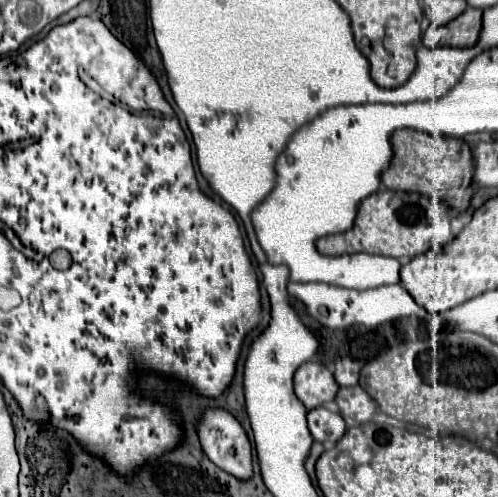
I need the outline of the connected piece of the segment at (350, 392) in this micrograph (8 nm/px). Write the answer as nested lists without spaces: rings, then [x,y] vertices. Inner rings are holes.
[[[352,386],[352,388],[340,388],[336,396],[336,404],[340,408],[340,414],[348,422],[356,424],[366,424],[374,418],[378,412],[378,404],[368,396],[368,392],[362,386]]]

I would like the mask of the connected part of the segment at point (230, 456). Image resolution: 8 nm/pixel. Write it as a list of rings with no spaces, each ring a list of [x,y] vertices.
[[[206,410],[204,418],[198,426],[198,436],[202,442],[202,450],[218,468],[222,468],[224,472],[228,472],[240,480],[250,480],[254,476],[250,440],[246,436],[244,428],[240,426],[240,422],[232,414],[228,414],[226,410]]]

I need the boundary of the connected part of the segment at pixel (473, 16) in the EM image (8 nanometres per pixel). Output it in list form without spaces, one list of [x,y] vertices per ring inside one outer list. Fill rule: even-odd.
[[[466,8],[458,18],[444,26],[430,28],[424,36],[424,42],[432,48],[436,46],[452,46],[452,48],[470,48],[478,42],[482,30],[482,10]]]

